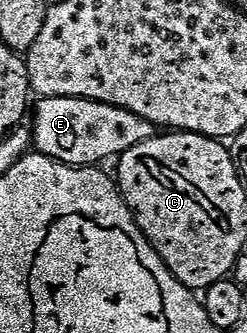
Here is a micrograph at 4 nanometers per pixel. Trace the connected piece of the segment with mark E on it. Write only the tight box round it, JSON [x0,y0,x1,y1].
[32,96,148,168]

